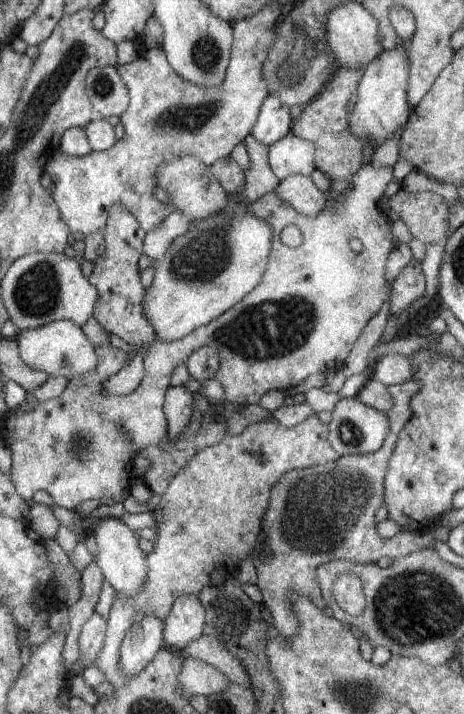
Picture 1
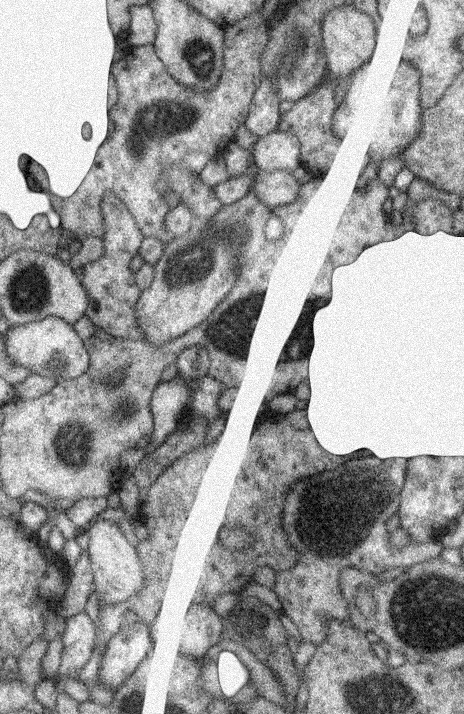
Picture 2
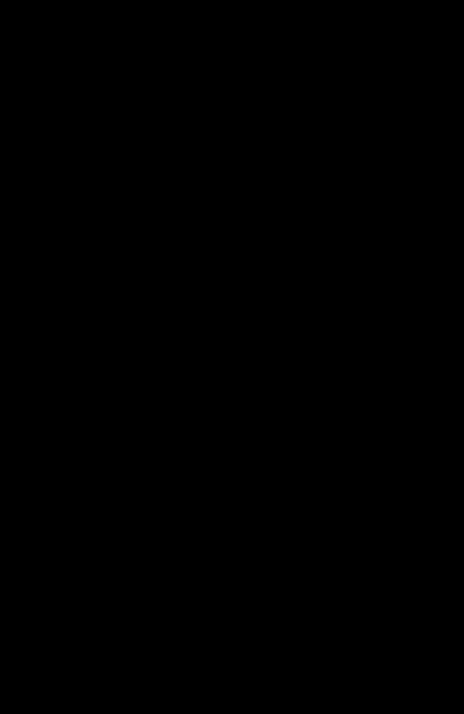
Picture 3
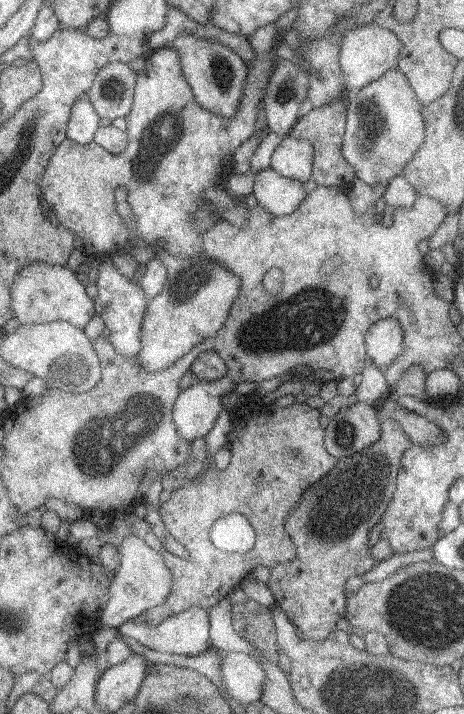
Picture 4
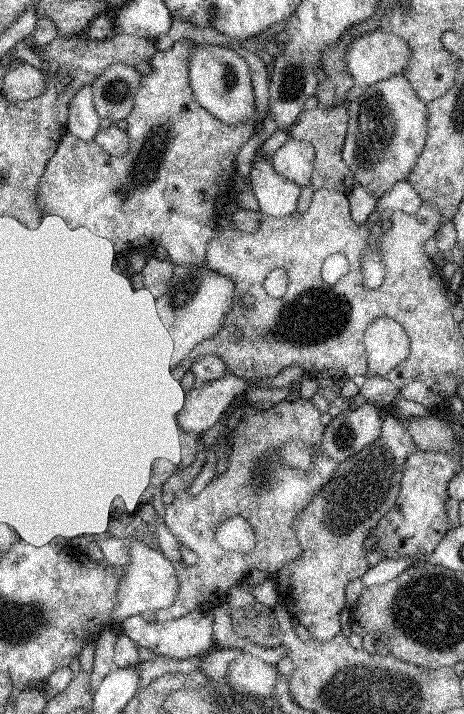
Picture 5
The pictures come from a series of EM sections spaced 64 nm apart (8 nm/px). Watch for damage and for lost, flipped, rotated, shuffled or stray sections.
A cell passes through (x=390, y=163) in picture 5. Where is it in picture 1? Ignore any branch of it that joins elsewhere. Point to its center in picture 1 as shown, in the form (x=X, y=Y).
(x=382, y=107)

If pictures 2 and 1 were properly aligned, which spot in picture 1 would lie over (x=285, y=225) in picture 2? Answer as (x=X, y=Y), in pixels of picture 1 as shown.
(x=304, y=232)

